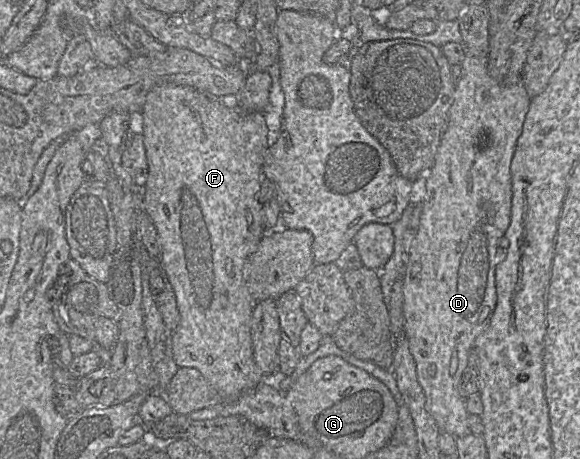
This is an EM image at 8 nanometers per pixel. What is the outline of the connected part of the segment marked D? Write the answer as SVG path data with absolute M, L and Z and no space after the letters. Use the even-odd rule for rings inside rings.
M466 54L461 61L461 67L462 75L454 88L454 98L448 112L447 124L441 137L433 166L427 172L426 191L422 201L420 224L412 247L406 254L402 284L405 336L408 339L410 352L415 360L417 377L425 393L427 408L440 430L453 435L455 438L465 436L470 432L467 421L468 411L465 405L466 398L461 394L460 383L468 364L469 352L474 347L474 341L488 326L496 306L495 268L500 260L499 244L511 219L512 183L510 166L531 100L521 80L516 84L501 84L494 80L488 73L487 62L480 61Z

